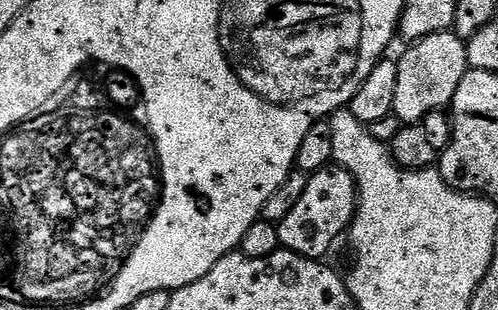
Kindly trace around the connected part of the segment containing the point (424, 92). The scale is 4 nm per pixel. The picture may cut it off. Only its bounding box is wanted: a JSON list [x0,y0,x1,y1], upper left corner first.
[393,31,470,125]

